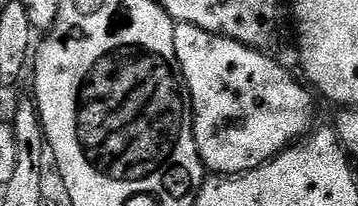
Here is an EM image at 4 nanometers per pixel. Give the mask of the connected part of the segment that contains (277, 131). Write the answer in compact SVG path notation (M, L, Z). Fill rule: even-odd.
M183 21L175 24L174 38L194 111L196 147L211 174L237 175L258 169L299 140L307 132L306 125L315 124L311 90L273 61L269 52Z

